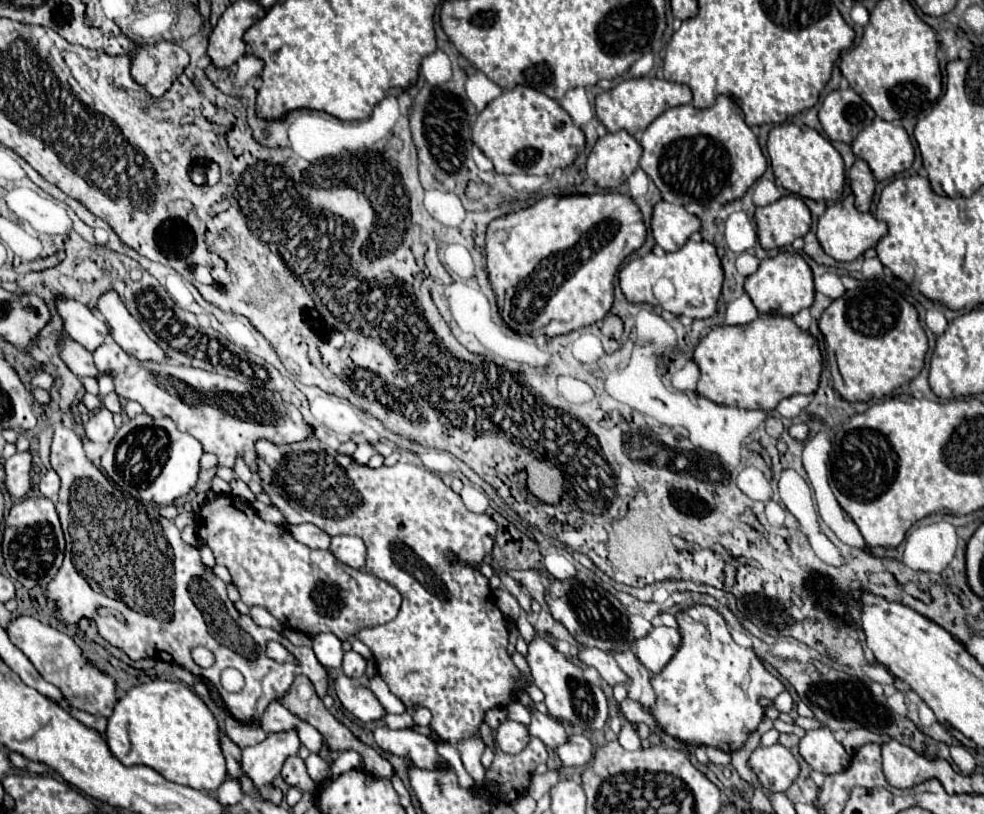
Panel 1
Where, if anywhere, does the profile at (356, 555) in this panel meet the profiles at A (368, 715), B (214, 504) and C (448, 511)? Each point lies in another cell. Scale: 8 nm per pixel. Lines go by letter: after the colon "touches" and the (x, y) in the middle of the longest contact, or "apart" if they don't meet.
A: apart
B: touches (343, 562)
C: touches (361, 539)

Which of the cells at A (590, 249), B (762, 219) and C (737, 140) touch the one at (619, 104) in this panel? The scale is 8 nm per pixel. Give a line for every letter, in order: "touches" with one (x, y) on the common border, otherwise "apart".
A: apart
B: apart
C: touches (664, 112)

